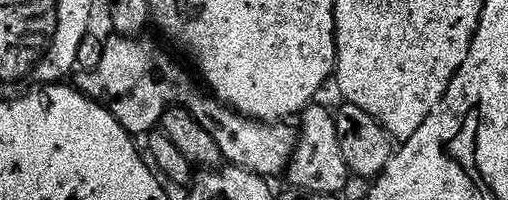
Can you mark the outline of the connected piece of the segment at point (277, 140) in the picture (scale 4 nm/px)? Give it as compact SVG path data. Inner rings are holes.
M112 36L103 43L101 64L95 70L80 73L78 89L94 102L100 102L132 136L147 136L162 123L163 113L173 106L187 110L217 140L217 148L223 154L223 162L240 166L262 178L275 180L282 175L291 163L293 152L299 143L300 131L286 121L258 122L237 113L195 82L147 36Z

